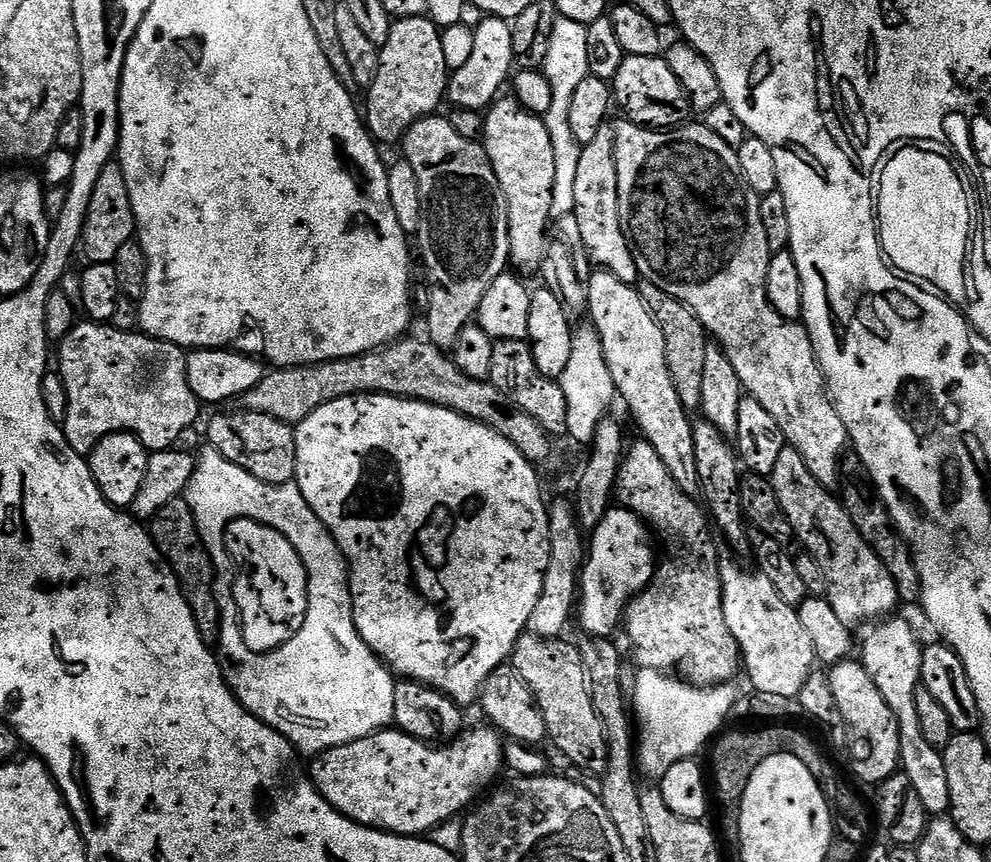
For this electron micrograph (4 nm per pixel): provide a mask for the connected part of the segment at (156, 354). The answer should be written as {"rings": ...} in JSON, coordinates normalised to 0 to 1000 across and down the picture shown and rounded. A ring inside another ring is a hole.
{"rings":[[[79,374],[71,383],[71,387],[67,387],[67,392],[60,396],[59,404],[61,404],[61,423],[59,423],[59,430],[63,443],[67,448],[67,485],[63,490],[65,507],[67,508],[67,513],[71,513],[71,517],[75,517],[75,522],[81,529],[88,530],[94,517],[99,514],[104,506],[110,506],[116,501],[133,501],[143,512],[150,526],[162,524],[174,519],[176,508],[180,507],[180,503],[183,502],[184,499],[199,491],[200,487],[198,486],[202,483],[204,469],[203,465],[198,463],[196,452],[192,452],[192,443],[188,434],[190,414],[187,405],[181,404],[180,400],[173,399],[166,394],[160,394],[141,383],[124,385],[123,383],[113,381],[110,375]]]}

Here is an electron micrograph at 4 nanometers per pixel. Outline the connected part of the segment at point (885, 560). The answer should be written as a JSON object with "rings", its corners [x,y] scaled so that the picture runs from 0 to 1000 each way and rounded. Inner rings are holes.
{"rings":[[[863,527],[853,528],[848,535],[848,556],[850,558],[850,584],[855,589],[866,619],[886,643],[890,657],[898,661],[898,666],[904,676],[904,683],[908,689],[909,697],[914,702],[924,701],[928,694],[928,667],[924,660],[924,652],[920,647],[920,638],[910,625],[900,607],[900,599],[896,595],[896,588],[892,586],[888,578],[888,572],[884,568],[884,560],[878,556],[872,545],[872,537]]]}

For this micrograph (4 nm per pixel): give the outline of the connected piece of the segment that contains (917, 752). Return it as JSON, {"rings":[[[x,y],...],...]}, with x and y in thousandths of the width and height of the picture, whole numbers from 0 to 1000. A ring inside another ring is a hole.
{"rings":[[[892,717],[879,726],[873,727],[871,730],[871,732],[873,731],[872,753],[868,758],[866,756],[866,761],[872,771],[874,782],[878,782],[878,787],[882,787],[882,796],[886,796],[886,800],[890,800],[890,810],[894,810],[894,814],[906,838],[906,847],[908,848],[908,884],[914,903],[918,903],[918,912],[920,913],[923,932],[928,932],[937,942],[937,948],[952,948],[959,939],[959,907],[955,903],[953,874],[950,869],[938,865],[938,861],[934,861],[934,855],[930,852],[930,838],[926,838],[924,802],[930,796],[928,778],[930,777],[932,752],[930,746],[928,747],[927,740],[924,739],[923,731],[914,720],[904,718]]]}

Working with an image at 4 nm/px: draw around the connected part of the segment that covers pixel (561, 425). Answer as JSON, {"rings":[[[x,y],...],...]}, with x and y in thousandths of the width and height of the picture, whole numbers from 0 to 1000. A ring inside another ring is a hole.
{"rings":[[[502,394],[496,400],[498,412],[494,414],[494,434],[492,440],[523,476],[531,476],[547,499],[551,499],[558,508],[567,507],[572,502],[572,466],[571,459],[560,440],[548,436],[539,420],[537,404],[532,394]]]}

